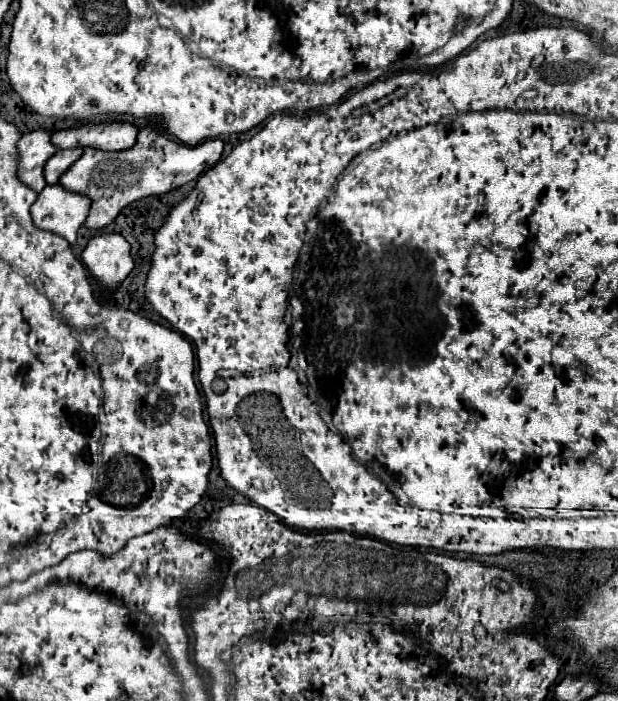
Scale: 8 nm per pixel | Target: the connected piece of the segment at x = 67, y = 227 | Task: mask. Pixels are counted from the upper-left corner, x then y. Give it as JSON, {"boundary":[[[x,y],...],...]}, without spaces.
{"boundary":[[[47,185],[39,195],[37,201],[31,205],[31,219],[37,229],[57,233],[59,237],[67,239],[71,247],[75,247],[77,239],[77,229],[83,225],[85,217],[89,211],[89,199],[87,197],[77,197],[77,193],[65,193],[61,185]]]}

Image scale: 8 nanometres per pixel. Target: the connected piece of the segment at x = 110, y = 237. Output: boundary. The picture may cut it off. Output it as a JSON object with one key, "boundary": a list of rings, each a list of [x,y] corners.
{"boundary":[[[117,233],[95,235],[83,251],[83,263],[101,285],[103,295],[113,293],[133,269],[129,243]]]}

